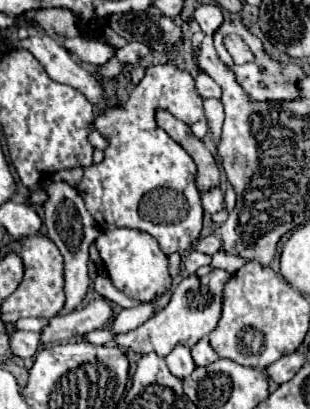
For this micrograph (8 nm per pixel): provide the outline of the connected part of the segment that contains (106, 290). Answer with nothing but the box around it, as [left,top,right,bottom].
[94,273,140,308]

